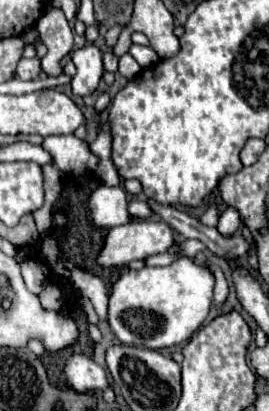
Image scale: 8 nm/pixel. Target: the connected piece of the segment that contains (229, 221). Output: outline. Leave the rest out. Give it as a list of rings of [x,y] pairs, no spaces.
[[[226,208],[226,210],[222,212],[222,216],[220,216],[218,232],[224,234],[224,236],[232,236],[232,234],[238,230],[240,224],[242,224],[242,220],[240,220],[240,212],[238,212],[236,208]]]

